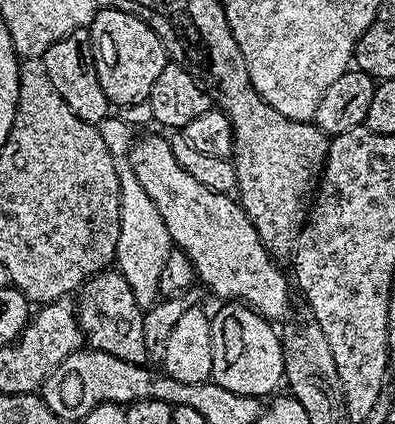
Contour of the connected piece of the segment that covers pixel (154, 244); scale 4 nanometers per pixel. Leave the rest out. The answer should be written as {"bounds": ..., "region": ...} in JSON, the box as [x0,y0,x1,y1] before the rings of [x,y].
{"bounds":[96,114,172,310],"region":[[[111,114],[96,126],[100,138],[104,138],[104,146],[108,146],[108,154],[112,154],[116,174],[120,178],[120,242],[116,257],[117,271],[132,286],[136,294],[136,302],[144,310],[159,299],[158,279],[164,270],[165,259],[172,249],[172,241],[168,234],[168,226],[164,226],[164,218],[156,210],[152,198],[144,194],[144,186],[140,186],[140,178],[130,165],[130,145],[132,135],[130,128],[117,114]]]}

